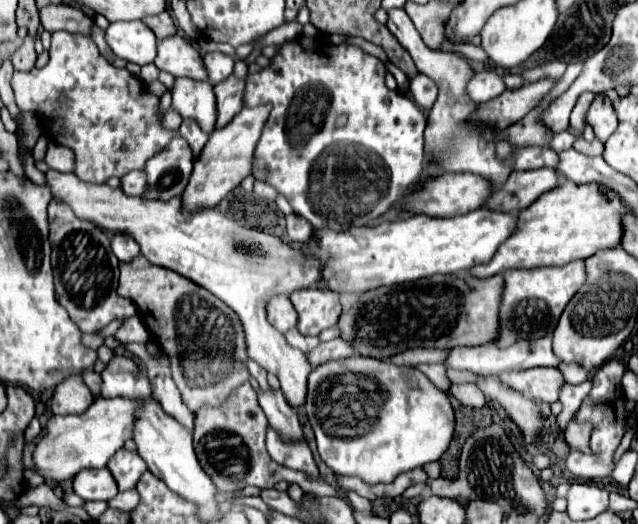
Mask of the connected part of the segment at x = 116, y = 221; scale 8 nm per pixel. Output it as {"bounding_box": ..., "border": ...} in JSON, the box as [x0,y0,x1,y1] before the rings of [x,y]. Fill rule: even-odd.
{"bounding_box":[45,171,323,409],"border":[[[47,171],[45,183],[51,195],[57,201],[67,203],[79,219],[97,223],[105,231],[121,231],[133,237],[141,245],[143,257],[147,257],[151,263],[179,271],[237,311],[245,327],[249,357],[265,371],[277,375],[281,393],[293,409],[303,407],[307,395],[307,375],[313,367],[303,351],[289,347],[283,333],[269,325],[265,305],[273,295],[289,295],[297,289],[315,287],[323,269],[317,259],[305,257],[303,253],[287,247],[279,237],[237,225],[235,219],[221,215],[217,209],[183,215],[179,209],[179,199],[155,201],[145,197],[129,197],[121,189],[111,189],[109,185],[83,183],[73,173]]]}

